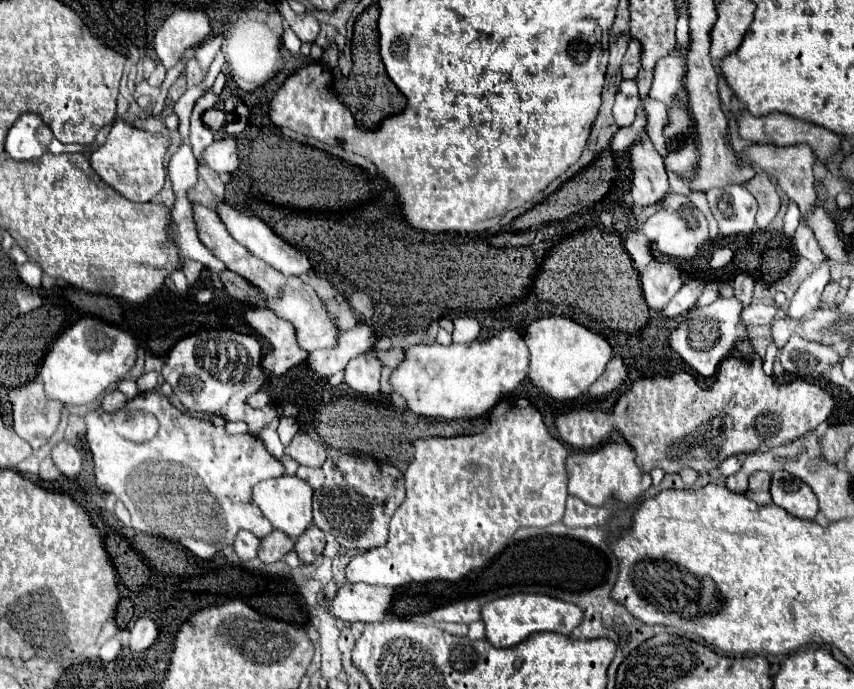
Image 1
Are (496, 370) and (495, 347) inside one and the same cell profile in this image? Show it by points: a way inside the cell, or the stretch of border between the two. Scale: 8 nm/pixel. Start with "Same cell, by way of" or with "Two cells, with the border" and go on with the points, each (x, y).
Same cell, by way of (495, 359)

